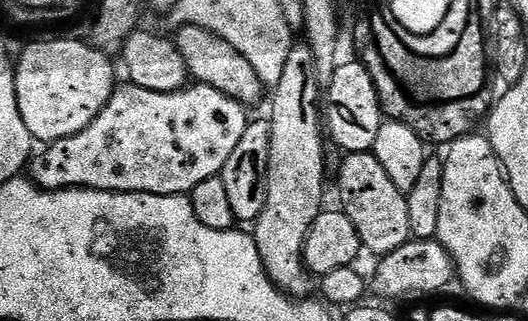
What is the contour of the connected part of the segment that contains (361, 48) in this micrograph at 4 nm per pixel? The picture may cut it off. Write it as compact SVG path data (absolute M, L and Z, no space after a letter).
M365 19L365 21L354 23L353 45L357 48L356 60L367 67L367 71L375 83L375 91L381 104L382 114L388 120L403 123L403 127L411 127L411 131L415 131L415 135L419 135L419 139L430 146L442 145L442 147L448 147L454 141L474 136L480 130L477 129L480 125L482 128L483 122L489 116L490 109L495 104L494 94L489 94L488 88L480 89L479 92L467 99L455 99L454 101L422 103L410 97L397 82L397 76L387 67L383 55L377 50L372 20Z

